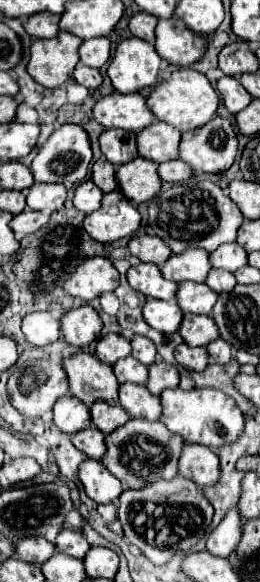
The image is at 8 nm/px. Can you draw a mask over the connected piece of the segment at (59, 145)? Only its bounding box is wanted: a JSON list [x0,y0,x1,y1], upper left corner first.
[30,125,92,185]

